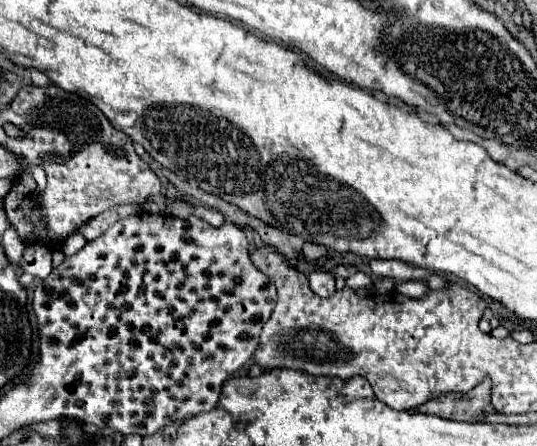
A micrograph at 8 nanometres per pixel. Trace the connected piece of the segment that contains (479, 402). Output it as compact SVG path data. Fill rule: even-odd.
M485 377L469 393L441 393L439 397L419 405L415 411L439 415L441 419L453 419L453 421L475 421L477 415L477 421L481 421L483 411L493 411L487 389L491 389L489 377Z

